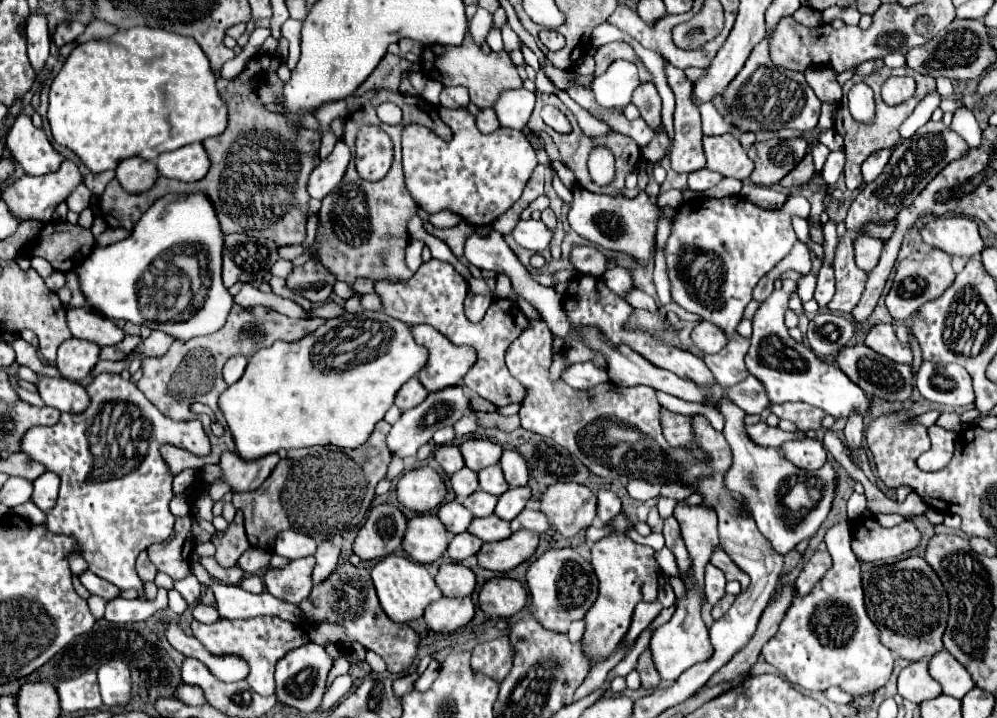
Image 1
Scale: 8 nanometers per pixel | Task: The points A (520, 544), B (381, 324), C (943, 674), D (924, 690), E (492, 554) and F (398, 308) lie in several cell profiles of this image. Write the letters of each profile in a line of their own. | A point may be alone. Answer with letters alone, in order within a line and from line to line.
A E
B
C
D
F

